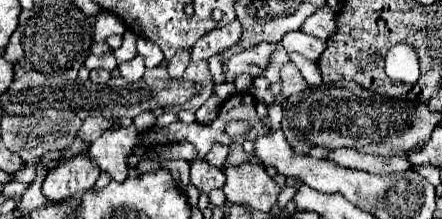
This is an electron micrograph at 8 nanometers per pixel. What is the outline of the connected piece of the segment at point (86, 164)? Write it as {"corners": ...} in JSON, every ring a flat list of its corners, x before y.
{"corners":[[73,156,71,160,59,162,47,172,47,178,43,180,43,194,53,202,61,202,67,196,83,194,95,186,99,172,99,166,95,166,89,156]]}

